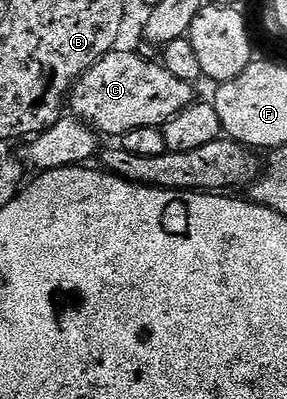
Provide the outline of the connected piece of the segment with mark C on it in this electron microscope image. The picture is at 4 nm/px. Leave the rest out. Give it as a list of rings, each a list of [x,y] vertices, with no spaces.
[[[117,49],[98,61],[76,82],[70,92],[70,107],[101,136],[123,135],[130,129],[163,128],[197,98],[193,84],[174,77],[159,62],[151,63],[132,51]]]

